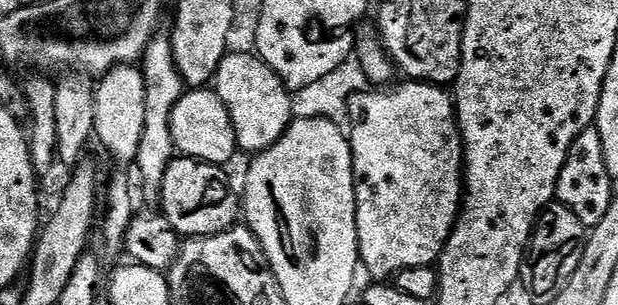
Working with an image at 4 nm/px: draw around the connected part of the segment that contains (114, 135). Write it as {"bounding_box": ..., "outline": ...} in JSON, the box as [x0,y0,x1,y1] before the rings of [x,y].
{"bounding_box":[94,65,145,166],"outline":[[[138,65],[114,66],[107,74],[102,75],[94,87],[97,104],[97,120],[94,137],[120,162],[127,166],[136,161],[141,148],[141,132],[145,132],[145,80]]]}

